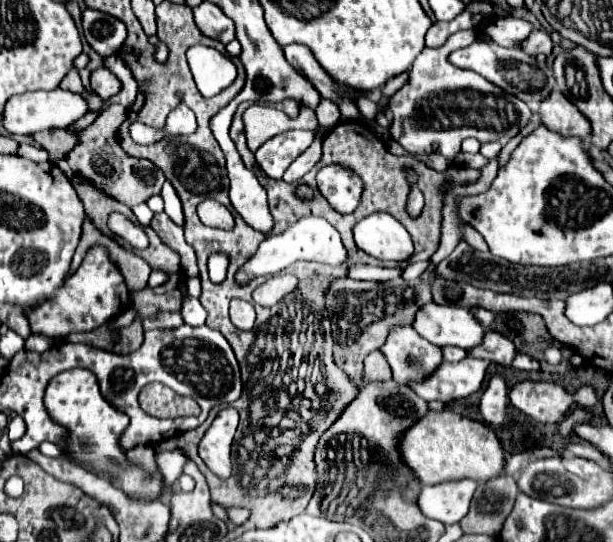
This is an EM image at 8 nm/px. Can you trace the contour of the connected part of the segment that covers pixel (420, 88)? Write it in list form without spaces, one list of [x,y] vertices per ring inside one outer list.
[[[462,30],[452,34],[452,38],[448,38],[440,48],[424,48],[412,64],[410,80],[392,98],[388,98],[391,125],[398,125],[398,138],[394,140],[410,154],[436,152],[454,160],[464,138],[476,138],[480,142],[496,140],[506,144],[528,124],[532,112],[522,100],[504,92],[480,74],[460,70],[446,60],[452,50],[470,46],[476,36],[476,30]]]

